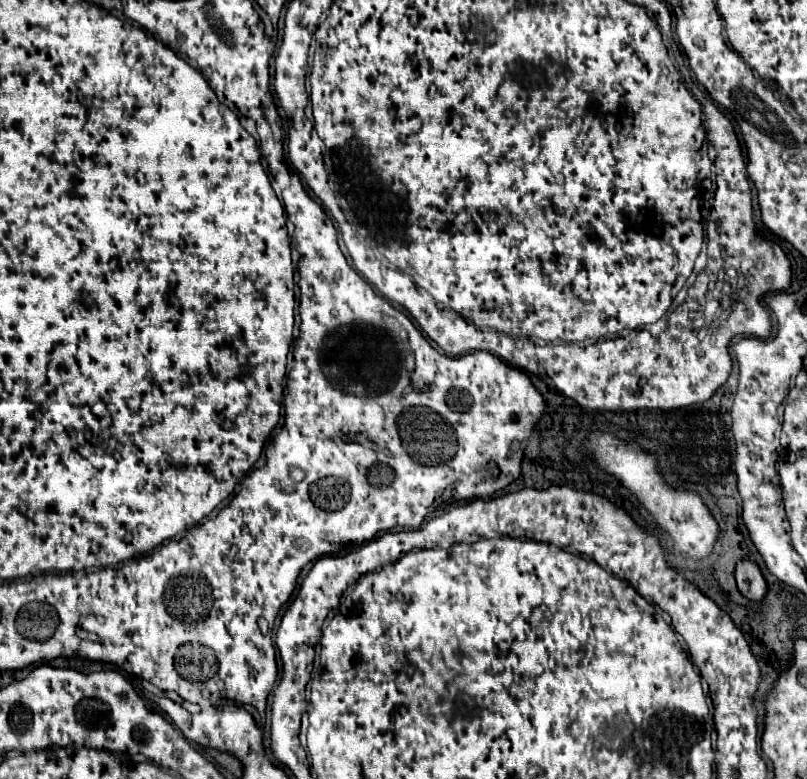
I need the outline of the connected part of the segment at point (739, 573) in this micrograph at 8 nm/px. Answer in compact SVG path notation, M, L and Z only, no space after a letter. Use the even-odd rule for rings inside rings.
M742 559L736 563L736 583L740 593L754 603L760 603L768 591L768 585L766 585L766 579L762 577L760 567L748 559Z

